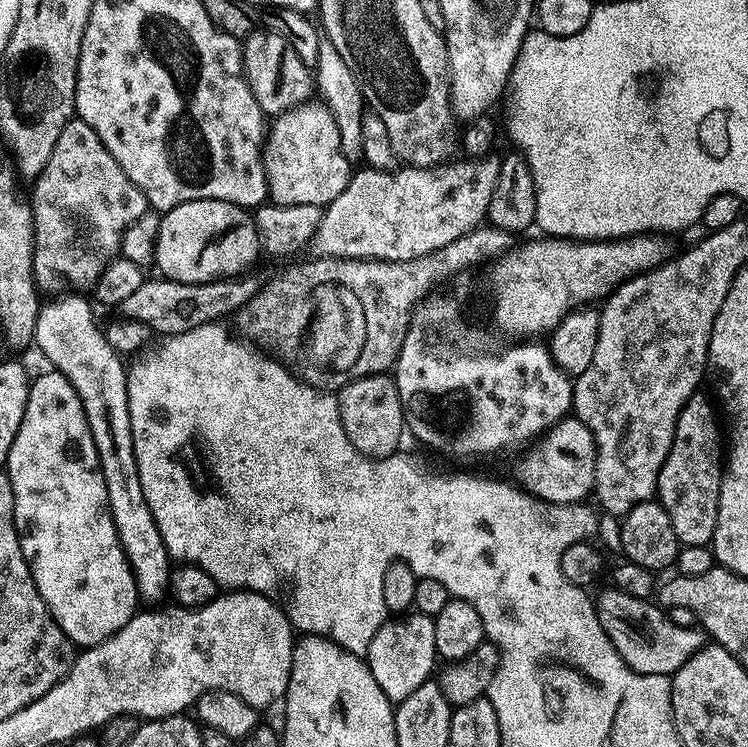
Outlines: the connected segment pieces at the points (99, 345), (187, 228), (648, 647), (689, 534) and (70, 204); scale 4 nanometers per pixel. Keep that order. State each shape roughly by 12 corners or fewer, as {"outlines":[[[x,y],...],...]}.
{"outlines":[[[78,292],[35,347],[74,386],[137,595],[168,592],[130,430],[127,367]],[[191,200],[163,213],[166,280],[205,284],[255,265],[239,204]],[[613,590],[602,630],[640,674],[671,677],[705,647],[699,627]],[[685,402],[656,483],[681,545],[711,545],[720,424]],[[79,118],[30,202],[54,204],[96,280],[150,208]]]}

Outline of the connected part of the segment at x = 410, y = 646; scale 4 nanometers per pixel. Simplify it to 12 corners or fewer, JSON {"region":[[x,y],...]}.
{"region":[[435,619],[385,621],[366,653],[396,704],[433,675]]}

